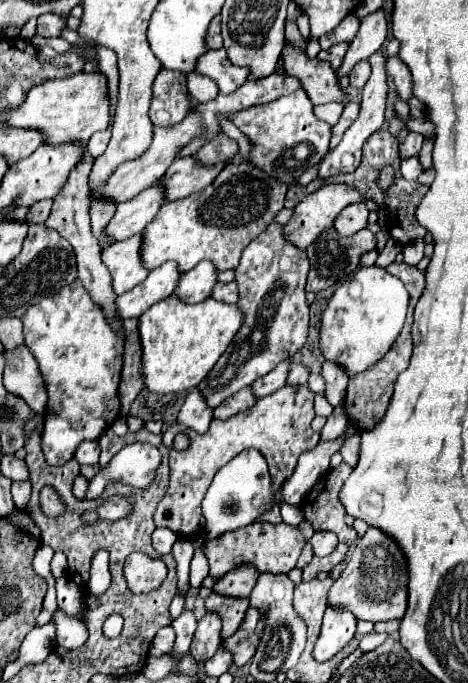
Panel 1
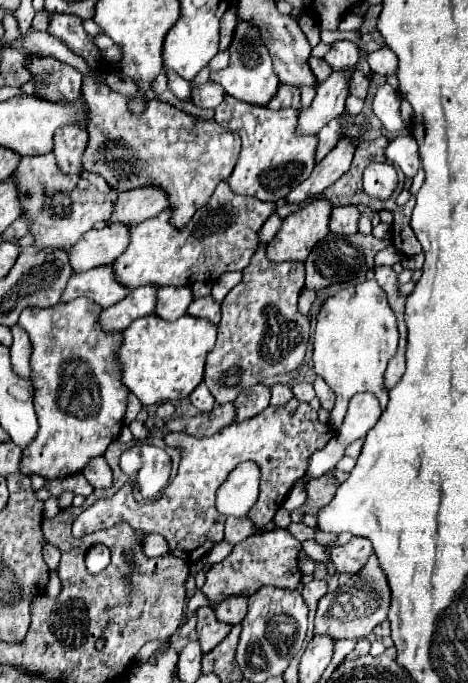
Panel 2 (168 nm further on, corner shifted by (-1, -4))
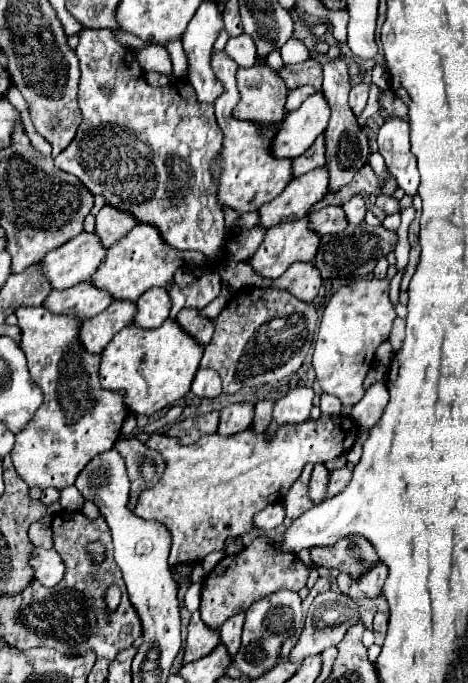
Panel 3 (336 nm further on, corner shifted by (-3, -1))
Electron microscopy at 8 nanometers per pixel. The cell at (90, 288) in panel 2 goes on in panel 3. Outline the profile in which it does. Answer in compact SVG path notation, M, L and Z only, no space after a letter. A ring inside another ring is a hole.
M81 282L67 290L53 290L43 306L55 314L73 314L79 320L87 320L103 312L111 302L113 296L107 290L101 290L91 282Z

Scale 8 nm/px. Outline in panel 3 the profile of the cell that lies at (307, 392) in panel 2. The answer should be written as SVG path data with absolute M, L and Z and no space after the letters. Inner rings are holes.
M299 386L295 390L291 390L287 396L283 396L281 400L277 400L275 412L273 412L273 422L269 426L269 434L273 434L279 424L307 420L311 406L313 406L313 396L315 396L313 388Z

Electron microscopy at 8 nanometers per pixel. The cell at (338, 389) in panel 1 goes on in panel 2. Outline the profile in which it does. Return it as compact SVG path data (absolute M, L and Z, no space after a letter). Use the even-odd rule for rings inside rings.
M315 379L313 389L315 389L315 393L317 393L319 401L321 401L321 407L327 409L327 411L331 411L333 405L335 405L335 395L333 395L333 391L329 389L329 385L325 385L321 379Z

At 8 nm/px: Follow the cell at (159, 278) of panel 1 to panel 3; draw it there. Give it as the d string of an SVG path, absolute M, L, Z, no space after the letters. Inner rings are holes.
M115 300L101 314L83 320L79 338L89 352L99 354L121 328L125 328L133 322L133 318L135 318L135 302L133 300Z

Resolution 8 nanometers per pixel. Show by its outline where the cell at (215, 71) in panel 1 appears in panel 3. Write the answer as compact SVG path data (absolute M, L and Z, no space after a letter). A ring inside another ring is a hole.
M241 34L237 38L229 38L229 42L225 46L225 54L229 58L233 58L243 68L253 66L255 64L255 58L257 58L255 44L253 44L251 36L247 36L247 34Z

